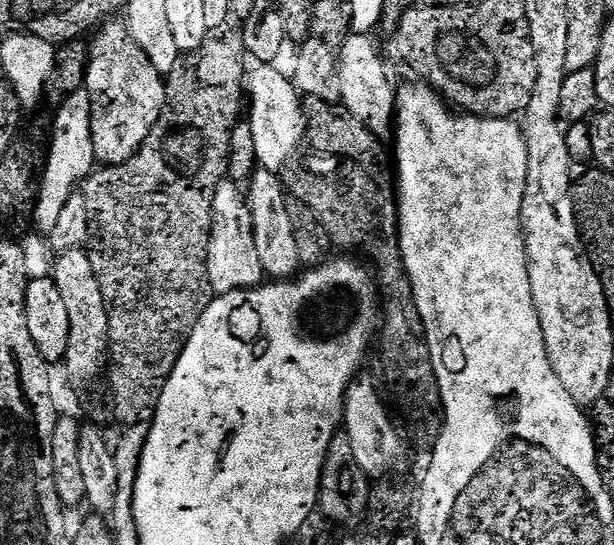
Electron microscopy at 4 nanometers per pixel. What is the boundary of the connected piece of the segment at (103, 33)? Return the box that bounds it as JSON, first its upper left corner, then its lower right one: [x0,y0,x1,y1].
[84,20,168,166]

